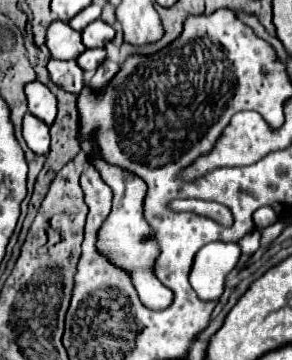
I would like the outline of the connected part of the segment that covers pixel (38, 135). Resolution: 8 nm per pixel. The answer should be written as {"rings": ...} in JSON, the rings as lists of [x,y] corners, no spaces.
{"rings":[[[26,113],[22,119],[22,137],[26,141],[26,145],[38,153],[38,155],[46,155],[50,149],[50,129],[44,121],[38,121],[38,117]]]}

